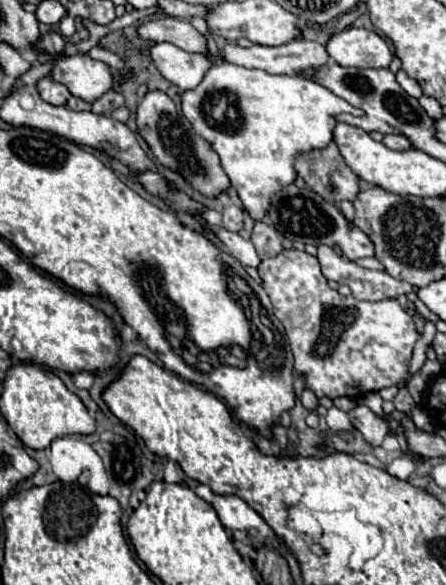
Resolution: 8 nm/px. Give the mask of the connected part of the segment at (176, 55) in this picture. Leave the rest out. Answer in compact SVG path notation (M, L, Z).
M170 42L152 44L150 58L162 76L180 90L194 90L212 66L212 60L206 54L190 54Z

